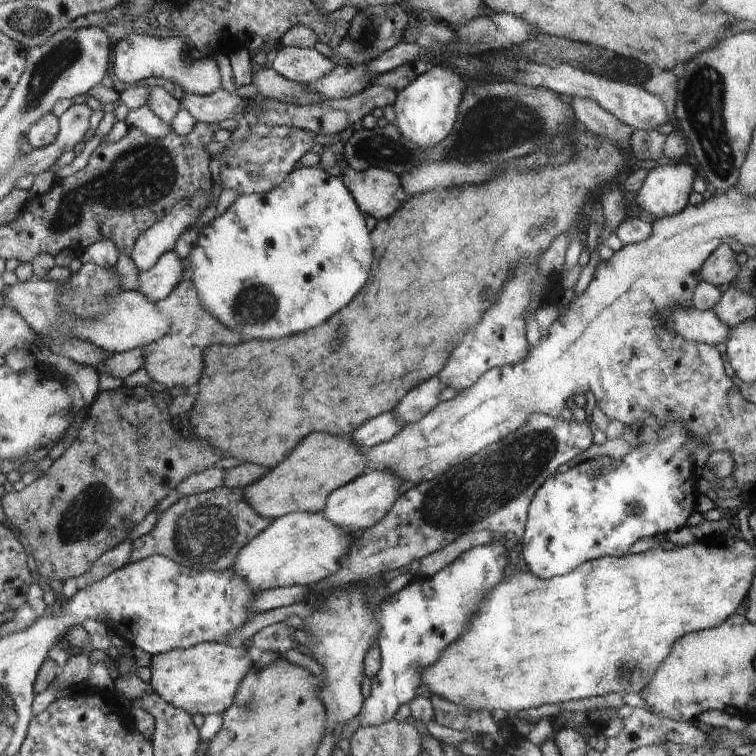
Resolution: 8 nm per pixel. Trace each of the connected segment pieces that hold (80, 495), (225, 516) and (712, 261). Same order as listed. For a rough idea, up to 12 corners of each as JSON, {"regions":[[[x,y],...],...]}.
{"regions":[[[102,390],[2,498],[48,580],[83,577],[225,454],[168,392]],[[225,485],[184,495],[132,541],[164,555],[226,570],[272,524]],[[726,243],[703,266],[704,281],[721,289],[736,280],[736,255]]]}

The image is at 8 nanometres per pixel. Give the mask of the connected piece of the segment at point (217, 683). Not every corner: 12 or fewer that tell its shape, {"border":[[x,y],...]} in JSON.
{"border":[[244,643],[151,658],[149,685],[190,715],[221,714],[252,661]]}

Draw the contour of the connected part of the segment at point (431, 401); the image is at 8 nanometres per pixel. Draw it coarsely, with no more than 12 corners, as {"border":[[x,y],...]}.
{"border":[[438,376],[403,397],[394,414],[418,422],[440,404],[445,385]]}

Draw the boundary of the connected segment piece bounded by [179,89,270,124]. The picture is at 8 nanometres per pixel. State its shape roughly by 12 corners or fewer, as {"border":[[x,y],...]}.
{"border":[[220,89],[206,96],[185,92],[181,108],[196,123],[210,124],[262,110],[264,100],[256,94],[248,101],[236,91]]}

